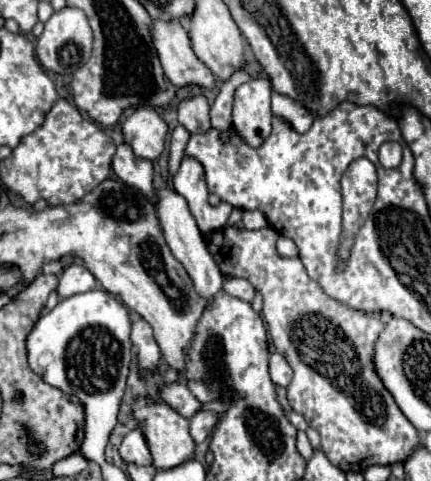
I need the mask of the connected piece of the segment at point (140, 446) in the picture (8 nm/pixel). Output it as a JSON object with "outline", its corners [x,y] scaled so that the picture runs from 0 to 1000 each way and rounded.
{"outline":[[[309,892],[304,900],[290,904],[276,942],[290,963],[313,963],[313,967],[350,967],[355,963],[355,950],[341,929],[341,913],[336,913],[332,896],[323,896],[323,892]]]}

